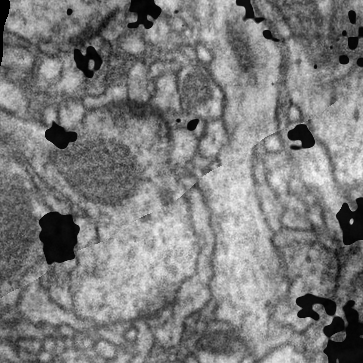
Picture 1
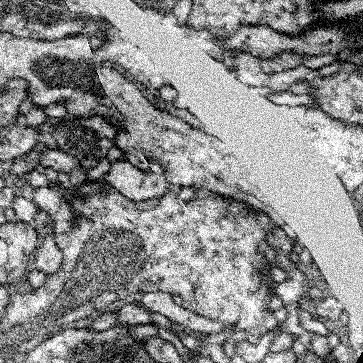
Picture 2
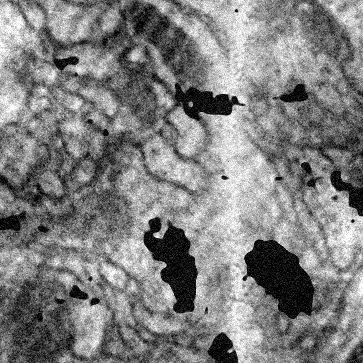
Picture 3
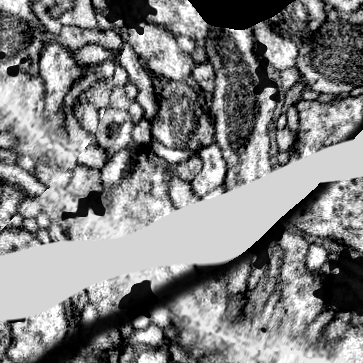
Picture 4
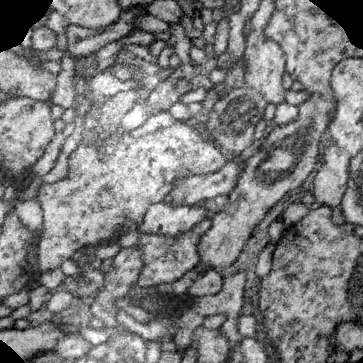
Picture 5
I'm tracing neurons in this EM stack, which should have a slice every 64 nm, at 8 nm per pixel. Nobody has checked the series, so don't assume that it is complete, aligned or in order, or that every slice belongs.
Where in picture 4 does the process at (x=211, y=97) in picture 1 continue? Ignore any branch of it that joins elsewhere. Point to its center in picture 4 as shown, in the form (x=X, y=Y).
(x=184, y=125)

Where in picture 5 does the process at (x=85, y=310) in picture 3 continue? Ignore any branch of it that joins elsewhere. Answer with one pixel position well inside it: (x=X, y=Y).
(x=16, y=132)

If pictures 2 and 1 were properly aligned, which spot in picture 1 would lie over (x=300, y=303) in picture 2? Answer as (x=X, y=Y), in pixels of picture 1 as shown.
(x=154, y=345)

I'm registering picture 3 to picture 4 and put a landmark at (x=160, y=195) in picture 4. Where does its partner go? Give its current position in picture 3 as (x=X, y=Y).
(x=152, y=177)

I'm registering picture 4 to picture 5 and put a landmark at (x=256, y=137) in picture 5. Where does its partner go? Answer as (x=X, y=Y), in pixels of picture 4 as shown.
(x=210, y=122)

